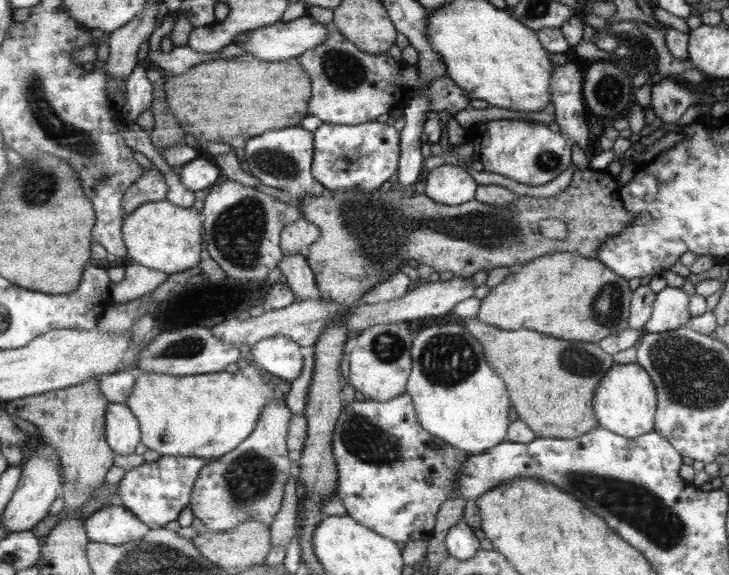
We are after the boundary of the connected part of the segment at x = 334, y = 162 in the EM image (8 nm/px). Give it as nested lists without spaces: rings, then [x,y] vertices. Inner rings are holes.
[[[372,121],[354,126],[321,123],[313,129],[313,138],[316,151],[312,173],[326,189],[360,189],[370,192],[397,173],[400,137],[398,130],[387,123]]]

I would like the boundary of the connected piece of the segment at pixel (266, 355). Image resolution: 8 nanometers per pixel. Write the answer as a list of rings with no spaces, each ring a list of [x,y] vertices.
[[[286,335],[260,340],[251,346],[252,361],[274,377],[294,381],[302,373],[304,364],[300,345]]]

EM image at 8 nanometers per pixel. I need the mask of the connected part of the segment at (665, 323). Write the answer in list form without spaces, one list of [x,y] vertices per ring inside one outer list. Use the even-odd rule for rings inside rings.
[[[668,285],[657,292],[651,317],[643,328],[648,333],[666,332],[687,326],[690,320],[689,295],[681,288]]]

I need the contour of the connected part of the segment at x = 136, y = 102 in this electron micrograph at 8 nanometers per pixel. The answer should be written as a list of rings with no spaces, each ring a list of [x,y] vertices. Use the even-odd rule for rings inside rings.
[[[138,64],[125,80],[126,102],[121,114],[126,122],[136,122],[141,112],[151,108],[154,85],[146,77],[147,68]]]

